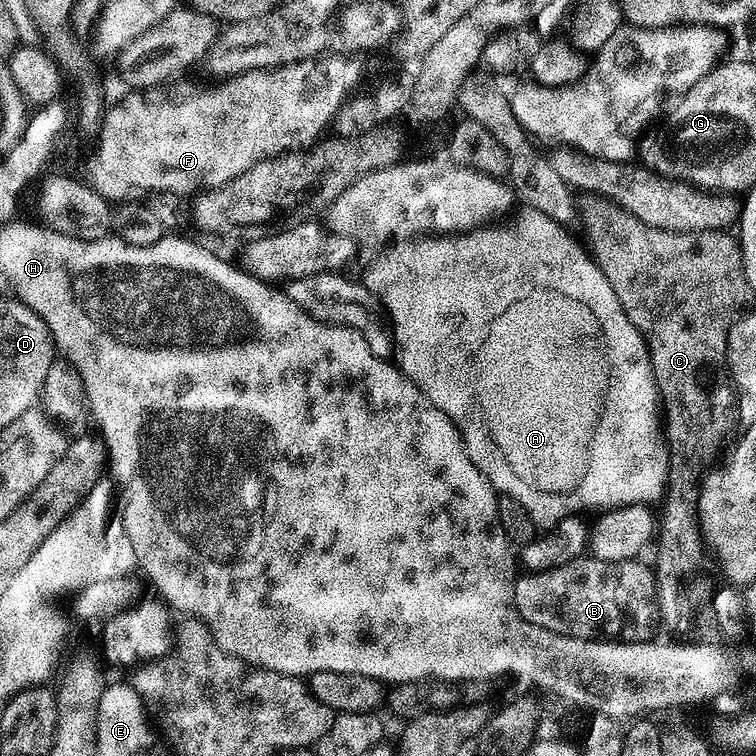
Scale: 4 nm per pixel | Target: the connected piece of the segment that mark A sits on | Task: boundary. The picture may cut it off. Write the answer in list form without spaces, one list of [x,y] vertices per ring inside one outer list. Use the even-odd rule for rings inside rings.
[[[527,206],[521,207],[521,212],[509,222],[508,228],[490,228],[492,226],[479,226],[469,231],[459,231],[455,234],[432,234],[427,238],[416,238],[411,242],[398,242],[378,264],[374,265],[368,273],[362,277],[362,283],[377,300],[380,301],[380,307],[386,313],[387,319],[390,321],[390,331],[394,337],[394,346],[400,352],[400,360],[398,359],[398,367],[404,375],[409,376],[412,381],[422,390],[422,394],[426,394],[426,398],[434,406],[438,406],[438,410],[442,410],[442,414],[446,414],[446,418],[450,418],[450,422],[460,432],[460,437],[464,439],[466,450],[470,454],[470,462],[474,462],[474,466],[478,466],[478,470],[482,470],[482,474],[491,482],[493,488],[496,489],[500,496],[509,496],[518,502],[522,502],[522,506],[526,506],[526,510],[534,518],[534,522],[541,529],[548,530],[553,526],[559,525],[561,520],[567,516],[579,517],[580,512],[592,512],[597,510],[607,510],[609,508],[625,508],[632,504],[643,504],[652,506],[652,503],[659,501],[665,495],[668,487],[668,445],[665,441],[662,431],[662,401],[660,399],[660,391],[656,388],[656,379],[652,373],[652,364],[648,361],[648,347],[644,341],[644,333],[636,329],[630,322],[630,318],[622,310],[622,306],[618,302],[618,294],[614,294],[614,290],[610,286],[610,282],[606,282],[606,278],[602,274],[602,270],[592,259],[587,247],[583,243],[580,244],[571,236],[569,229],[563,224],[555,221],[554,218],[547,217],[540,210]]]

